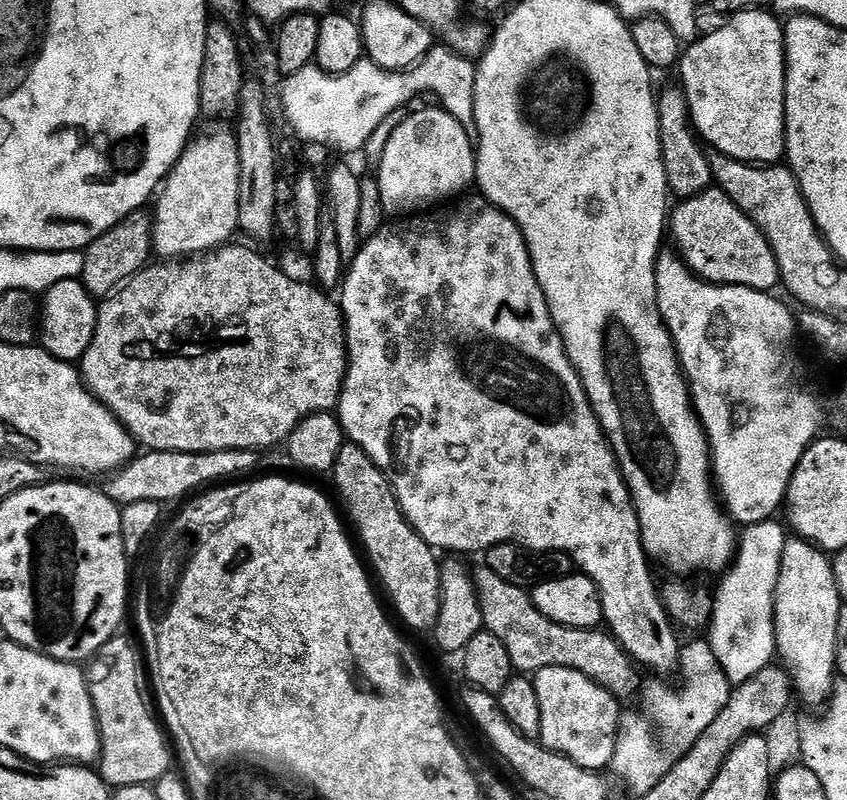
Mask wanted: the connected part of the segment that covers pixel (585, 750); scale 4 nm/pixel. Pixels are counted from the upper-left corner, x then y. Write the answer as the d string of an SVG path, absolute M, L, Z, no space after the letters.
M544 668L535 673L534 679L538 690L538 707L542 710L539 743L592 772L600 772L604 767L607 769L616 753L621 701L578 670Z

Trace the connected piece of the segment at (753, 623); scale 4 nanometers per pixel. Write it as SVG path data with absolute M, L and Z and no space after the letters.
M775 519L764 520L761 524L750 524L743 529L744 536L742 532L738 540L738 551L723 577L725 580L721 582L720 589L715 589L710 632L715 656L722 656L722 634L726 632L724 628L732 628L730 632L736 632L736 636L730 636L736 642L736 650L738 644L760 644L765 650L773 647L776 611L774 593L778 586L786 539L785 525L776 523Z

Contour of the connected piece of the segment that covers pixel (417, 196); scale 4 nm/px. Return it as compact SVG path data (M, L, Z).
M443 107L424 108L413 116L408 116L388 136L384 144L384 153L380 156L380 174L378 173L378 198L396 214L416 214L431 209L439 200L451 201L455 192L473 187L476 178L476 148L473 137Z

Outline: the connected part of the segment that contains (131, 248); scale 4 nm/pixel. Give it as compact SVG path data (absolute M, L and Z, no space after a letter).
M147 211L132 212L120 224L116 224L102 238L83 249L85 268L79 279L83 280L88 293L94 298L107 298L124 287L133 276L137 276L149 263L148 255L153 255L152 222Z

